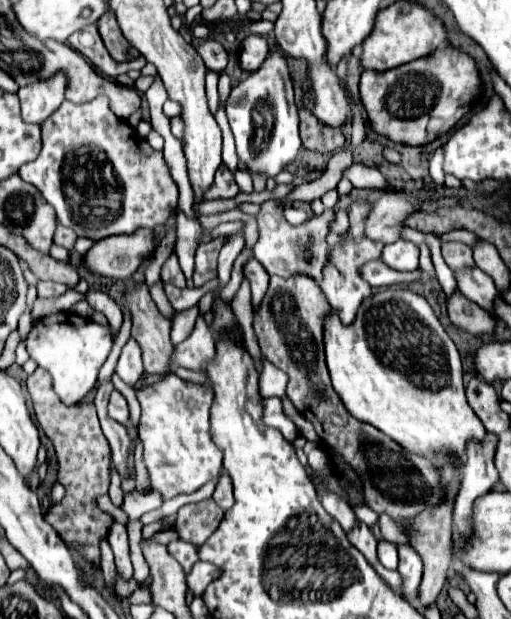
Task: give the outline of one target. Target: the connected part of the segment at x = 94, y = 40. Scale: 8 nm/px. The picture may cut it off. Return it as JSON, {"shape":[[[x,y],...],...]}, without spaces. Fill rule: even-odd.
{"shape":[[[86,26],[82,30],[78,30],[76,34],[72,34],[68,38],[68,46],[74,48],[76,52],[80,52],[98,72],[102,72],[104,76],[116,78],[120,74],[126,74],[130,68],[132,70],[142,70],[142,66],[146,64],[144,58],[136,58],[132,62],[114,62],[108,54],[108,50],[102,44],[102,38],[96,30],[96,26]]]}

